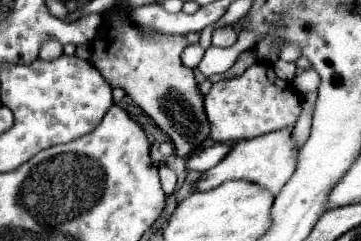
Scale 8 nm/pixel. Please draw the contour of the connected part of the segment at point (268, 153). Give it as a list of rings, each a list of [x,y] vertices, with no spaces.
[[[282,128],[266,136],[258,136],[254,140],[236,142],[230,154],[220,164],[216,164],[214,168],[202,174],[202,178],[198,180],[198,190],[212,190],[228,180],[250,180],[278,194],[282,186],[292,178],[296,170],[296,162],[298,162],[298,148],[292,140],[292,128]]]

